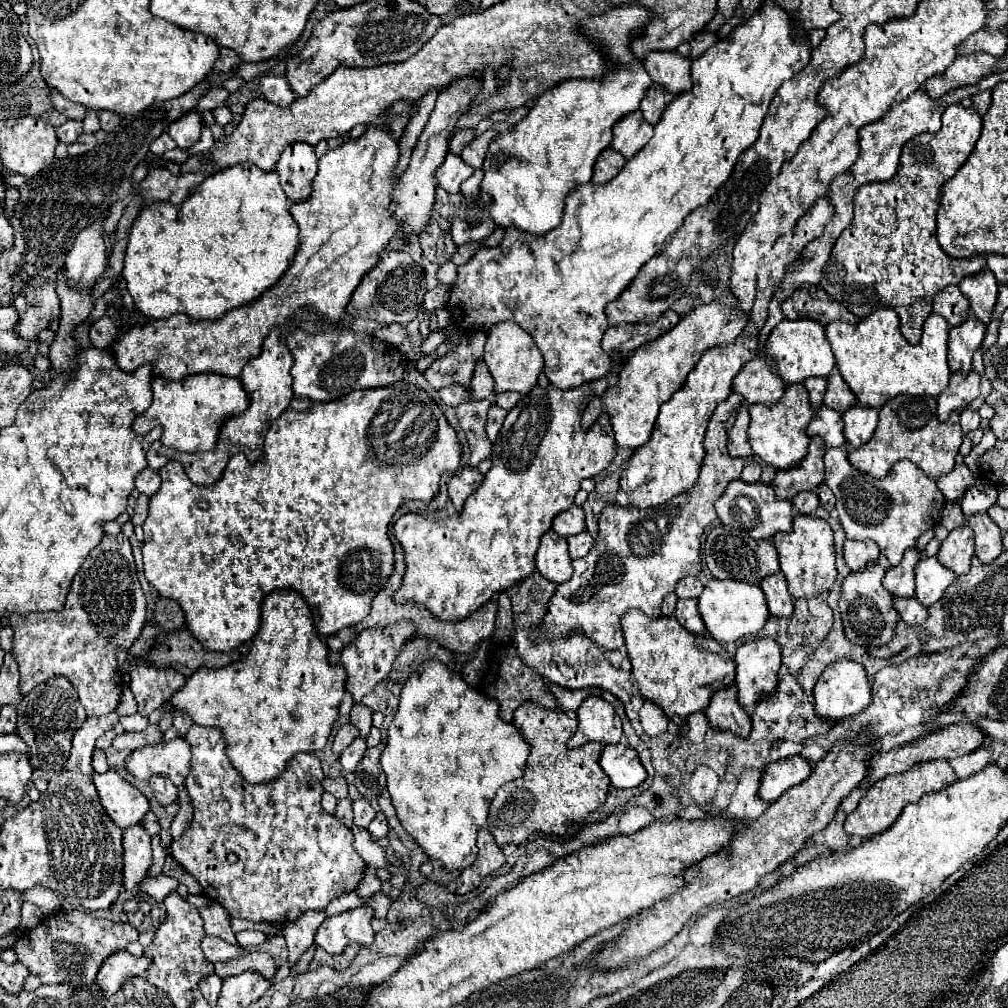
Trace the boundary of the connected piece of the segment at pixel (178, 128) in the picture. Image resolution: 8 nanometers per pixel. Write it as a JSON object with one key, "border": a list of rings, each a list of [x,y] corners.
{"border":[[[191,111],[191,113],[183,115],[183,119],[177,119],[175,123],[171,123],[167,133],[177,143],[179,149],[187,149],[187,147],[191,147],[191,145],[195,145],[199,141],[201,129],[203,129],[201,113]]]}

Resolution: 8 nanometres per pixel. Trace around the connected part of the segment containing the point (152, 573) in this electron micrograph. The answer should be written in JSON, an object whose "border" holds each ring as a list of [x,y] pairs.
{"border":[[[405,381],[395,383],[395,387],[381,387],[381,389],[367,389],[367,391],[353,391],[341,399],[329,403],[315,403],[305,411],[287,409],[279,419],[271,423],[271,429],[265,435],[265,451],[257,463],[249,463],[243,453],[231,457],[229,465],[225,467],[223,477],[209,485],[199,487],[187,479],[185,469],[179,461],[169,461],[161,471],[161,489],[151,495],[149,503],[149,517],[143,523],[145,541],[143,541],[143,571],[149,585],[155,589],[157,597],[175,601],[187,621],[187,629],[207,651],[231,651],[245,641],[249,641],[261,623],[261,603],[263,597],[277,589],[293,589],[301,593],[305,603],[309,605],[311,613],[315,615],[315,629],[319,635],[335,635],[339,629],[353,627],[355,623],[363,621],[371,611],[371,599],[375,591],[387,583],[387,575],[391,575],[393,567],[393,551],[391,541],[387,537],[387,527],[395,511],[407,501],[433,501],[439,493],[439,481],[443,473],[453,473],[461,465],[461,445],[457,441],[457,433],[447,423],[443,411],[431,397]]]}

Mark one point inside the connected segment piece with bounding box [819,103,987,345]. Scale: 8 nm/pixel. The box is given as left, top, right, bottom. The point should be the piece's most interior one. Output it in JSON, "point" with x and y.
{"point":[889,256]}

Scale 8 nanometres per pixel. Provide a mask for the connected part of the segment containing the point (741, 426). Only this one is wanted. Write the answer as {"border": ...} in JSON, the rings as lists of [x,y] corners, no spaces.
{"border":[[[741,405],[735,417],[735,423],[729,431],[729,455],[731,457],[751,457],[753,455],[747,443],[747,425],[749,425],[749,411],[747,411],[747,405]]]}

